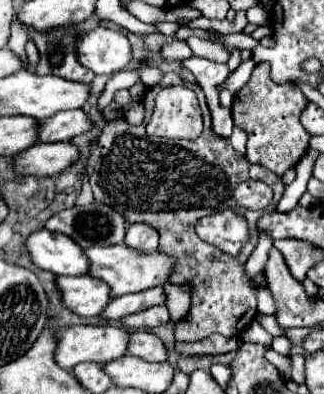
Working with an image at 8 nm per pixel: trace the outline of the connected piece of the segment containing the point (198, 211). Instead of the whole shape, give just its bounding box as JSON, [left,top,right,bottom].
[88,73,284,343]

